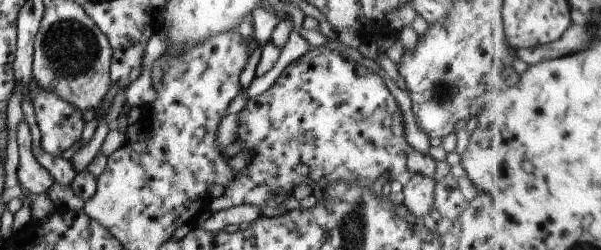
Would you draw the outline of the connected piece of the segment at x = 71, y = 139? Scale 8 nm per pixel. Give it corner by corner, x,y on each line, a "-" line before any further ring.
32,85
28,95
35,112
43,152
60,157
63,151
81,138
84,127
82,113
52,90

